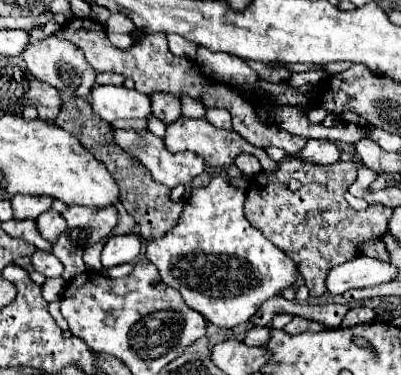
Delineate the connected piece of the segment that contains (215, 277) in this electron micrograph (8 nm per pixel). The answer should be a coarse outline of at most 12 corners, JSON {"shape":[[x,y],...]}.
{"shape":[[192,189],[146,257],[216,327],[296,281],[246,191]]}

